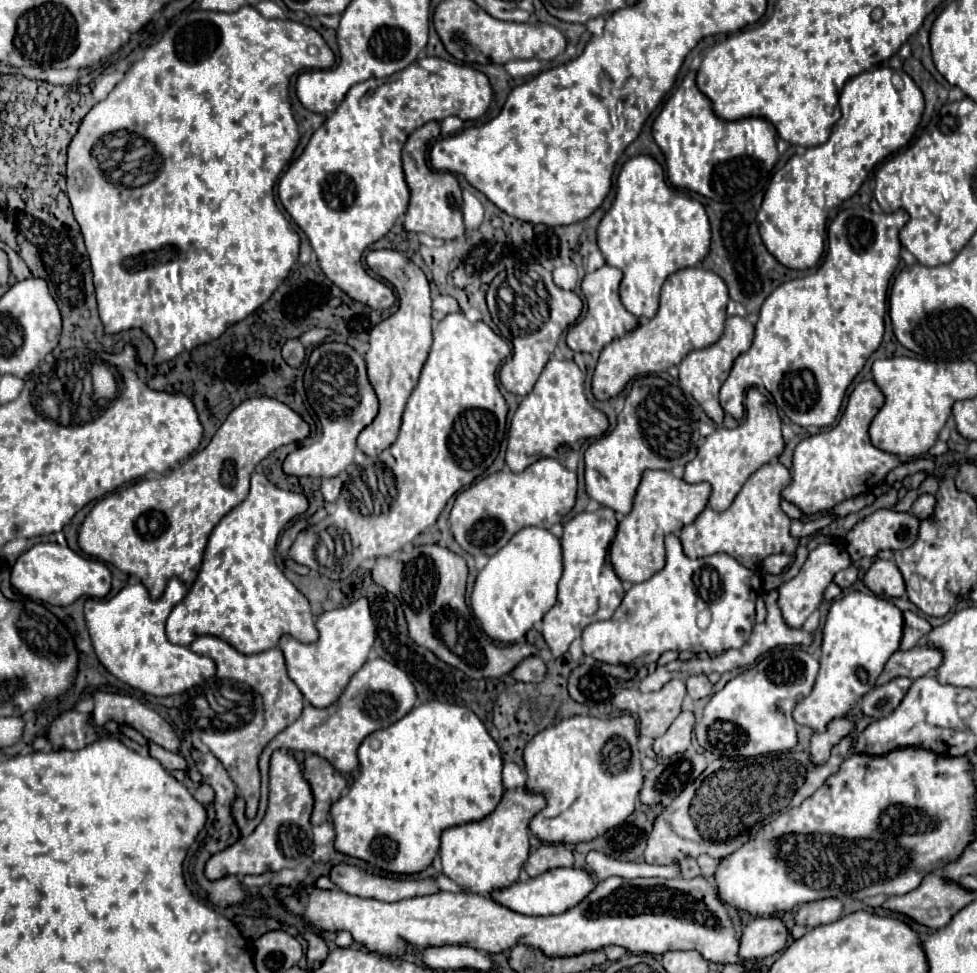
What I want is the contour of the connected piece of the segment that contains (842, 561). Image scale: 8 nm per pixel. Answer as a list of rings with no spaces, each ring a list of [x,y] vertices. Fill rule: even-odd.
[[[842,540],[824,542],[824,544],[818,544],[814,550],[810,550],[808,560],[800,568],[800,572],[792,580],[784,582],[778,588],[778,592],[780,592],[778,604],[780,604],[780,610],[782,610],[782,616],[784,616],[786,624],[790,624],[794,628],[800,628],[806,622],[806,618],[820,606],[824,590],[828,588],[828,584],[832,582],[836,572],[840,572],[848,566],[852,566],[852,560],[850,560],[850,554],[846,552],[846,546],[844,546]]]

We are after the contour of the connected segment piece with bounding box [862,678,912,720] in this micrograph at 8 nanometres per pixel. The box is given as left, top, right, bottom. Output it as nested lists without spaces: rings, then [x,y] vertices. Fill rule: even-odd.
[[[894,678],[888,684],[874,688],[862,698],[862,712],[876,720],[882,716],[890,716],[890,712],[894,712],[902,698],[906,696],[910,684],[912,684],[910,678]]]

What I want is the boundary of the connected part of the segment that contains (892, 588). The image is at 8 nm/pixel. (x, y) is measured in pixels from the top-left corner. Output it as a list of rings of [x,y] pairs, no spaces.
[[[876,560],[868,572],[864,574],[864,584],[876,594],[876,596],[888,596],[898,598],[906,594],[904,578],[898,570],[898,566],[892,560]]]

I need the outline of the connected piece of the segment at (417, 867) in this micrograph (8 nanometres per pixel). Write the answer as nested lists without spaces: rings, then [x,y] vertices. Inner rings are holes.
[[[426,702],[392,726],[372,732],[358,748],[360,778],[332,804],[336,850],[360,858],[386,874],[416,874],[426,870],[440,852],[440,836],[454,824],[490,816],[502,798],[502,756],[482,720],[464,706]]]

